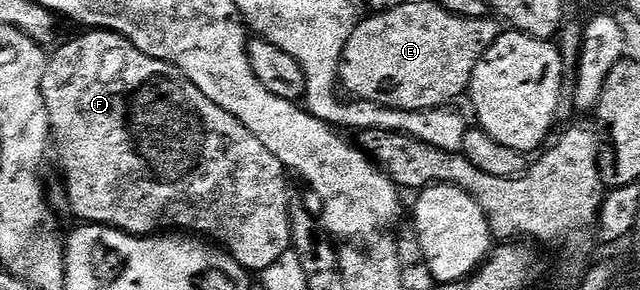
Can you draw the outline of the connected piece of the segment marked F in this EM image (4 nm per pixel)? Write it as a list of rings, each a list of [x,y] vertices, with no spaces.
[[[87,29],[79,34],[83,35],[69,40],[64,47],[56,46],[50,52],[45,77],[41,81],[45,109],[51,122],[51,138],[54,146],[59,146],[59,155],[63,158],[63,171],[67,174],[67,199],[71,202],[72,213],[79,221],[87,225],[115,227],[119,231],[140,237],[167,233],[172,229],[178,229],[183,233],[198,233],[203,237],[215,235],[214,242],[228,255],[232,255],[249,273],[265,271],[282,254],[290,252],[292,248],[287,216],[288,176],[281,161],[277,161],[277,157],[273,157],[273,153],[269,153],[269,149],[265,149],[265,145],[261,145],[261,141],[257,141],[257,137],[253,137],[253,133],[249,133],[249,129],[245,129],[245,125],[241,125],[241,121],[233,117],[233,113],[225,113],[221,105],[213,105],[213,101],[209,101],[209,97],[205,97],[205,93],[201,93],[201,89],[193,85],[193,81],[185,78],[170,63],[157,61],[141,53],[141,49],[134,47],[126,37],[116,35],[113,31]]]

